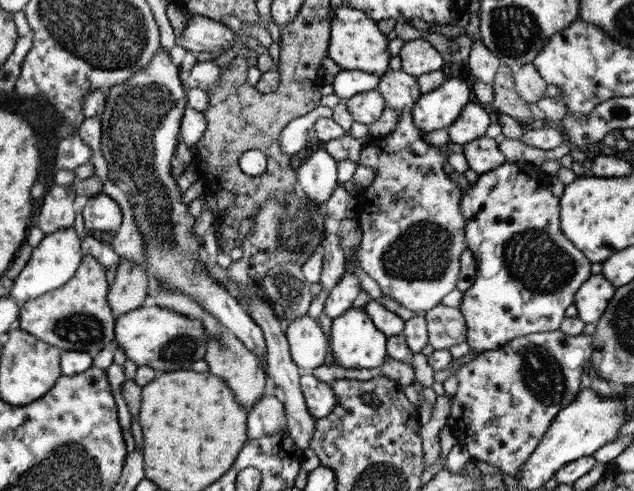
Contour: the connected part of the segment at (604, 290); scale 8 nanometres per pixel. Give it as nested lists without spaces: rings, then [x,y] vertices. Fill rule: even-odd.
[[[602,273],[593,274],[575,292],[574,304],[578,311],[577,317],[586,324],[596,324],[616,292],[617,288],[605,279]]]

